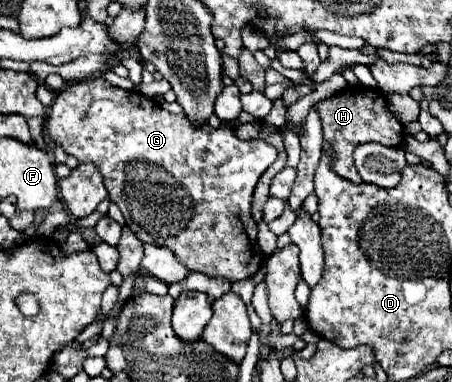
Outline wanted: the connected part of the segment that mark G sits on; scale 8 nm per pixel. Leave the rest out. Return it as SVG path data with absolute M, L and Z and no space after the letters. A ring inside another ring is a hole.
M96 77L82 79L80 83L70 83L64 89L60 89L56 99L54 99L54 103L52 103L52 107L50 107L46 129L48 129L48 135L52 137L52 141L56 145L60 145L66 151L66 155L76 157L80 163L94 163L100 169L100 175L104 179L104 185L106 185L110 201L120 207L120 211L124 213L126 225L130 227L130 231L142 243L154 243L154 245L170 247L174 251L174 255L178 257L178 261L182 265L186 265L190 271L200 271L200 273L206 273L206 275L220 275L220 277L226 277L232 283L248 279L248 277L252 277L260 269L264 253L256 245L256 233L258 231L256 231L256 221L250 215L250 205L252 205L252 193L254 193L254 187L256 187L260 175L278 157L276 147L272 147L270 143L266 143L262 139L242 141L242 139L238 139L234 135L234 131L228 125L222 125L220 129L212 129L208 123L204 123L204 127L192 127L192 123L188 121L188 117L184 113L172 115L172 113L164 111L158 103L154 103L150 97L146 97L142 93L136 93L136 91L124 91L120 87L114 87L108 81L104 81L102 77L98 77L98 79Z

